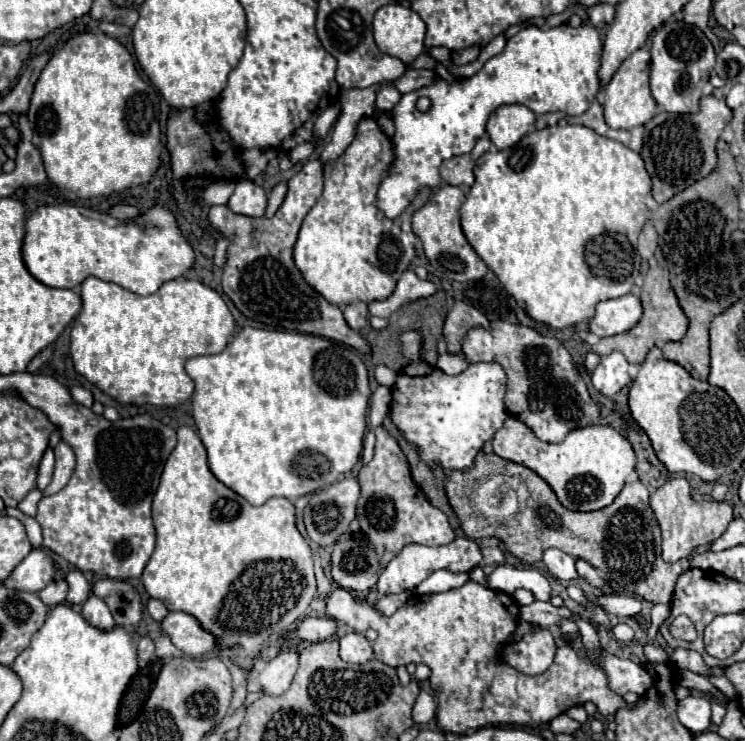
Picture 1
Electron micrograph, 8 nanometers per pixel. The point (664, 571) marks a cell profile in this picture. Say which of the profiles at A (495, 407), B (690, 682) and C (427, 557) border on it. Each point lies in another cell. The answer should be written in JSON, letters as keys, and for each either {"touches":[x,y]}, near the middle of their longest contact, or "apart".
{"A":{"touches":[467,469]},"B":"apart","C":{"touches":[470,538]}}

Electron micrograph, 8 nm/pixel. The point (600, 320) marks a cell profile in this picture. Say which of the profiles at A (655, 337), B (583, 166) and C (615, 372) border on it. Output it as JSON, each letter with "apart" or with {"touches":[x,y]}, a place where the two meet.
{"A":{"touches":[632,326]},"B":{"touches":[607,299]},"C":"apart"}

